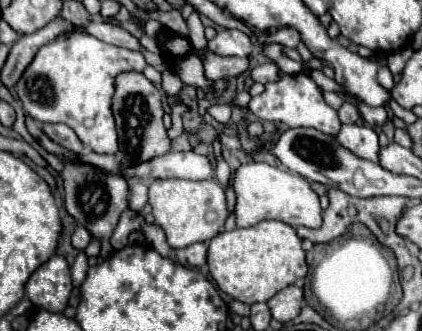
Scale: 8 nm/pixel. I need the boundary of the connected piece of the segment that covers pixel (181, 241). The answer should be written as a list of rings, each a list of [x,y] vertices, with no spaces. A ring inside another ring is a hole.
[[[153,179],[149,183],[149,205],[153,207],[155,223],[165,231],[167,243],[173,249],[189,247],[193,243],[213,239],[227,219],[225,191],[213,179],[209,181]]]

